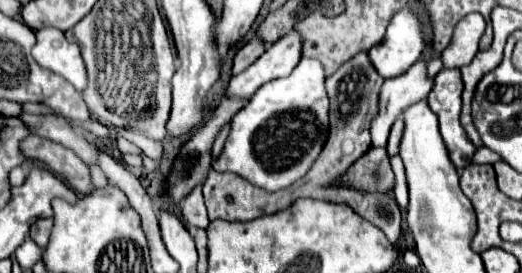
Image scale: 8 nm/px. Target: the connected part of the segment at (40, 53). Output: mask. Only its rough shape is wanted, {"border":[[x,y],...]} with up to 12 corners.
{"border":[[55,27],[39,29],[33,57],[65,77],[87,87],[77,43]]}

